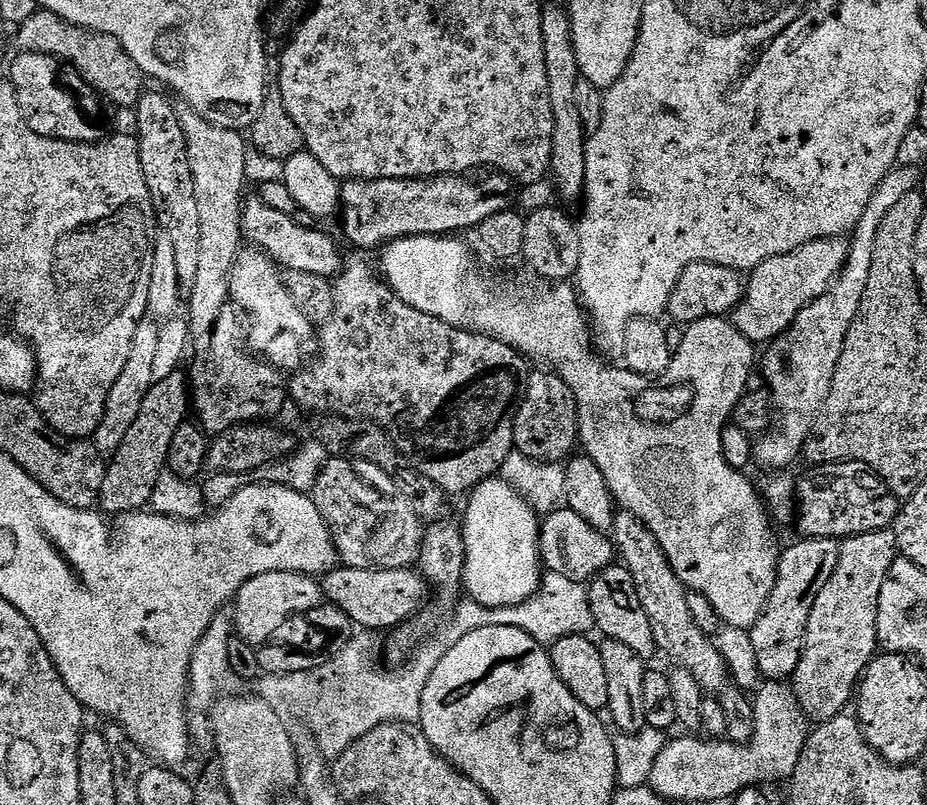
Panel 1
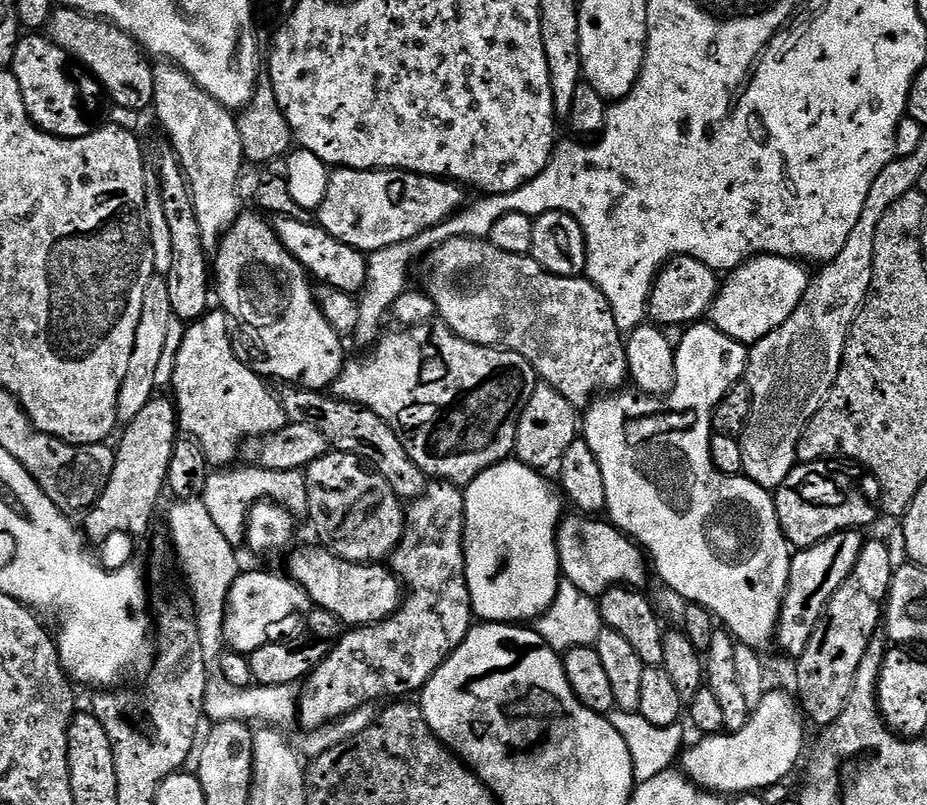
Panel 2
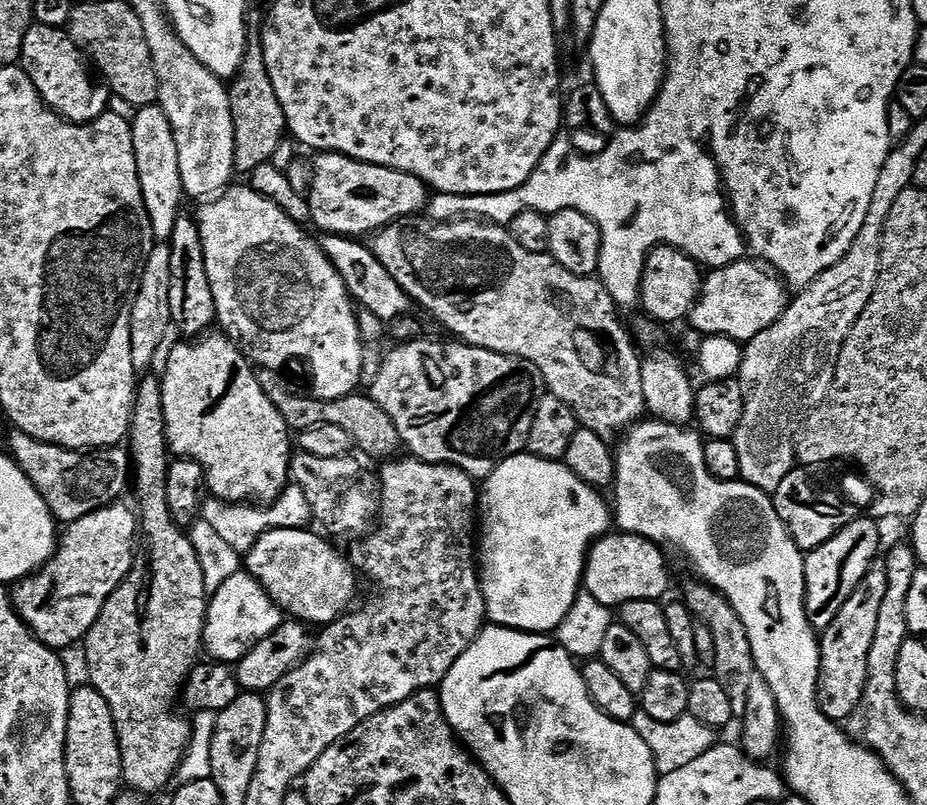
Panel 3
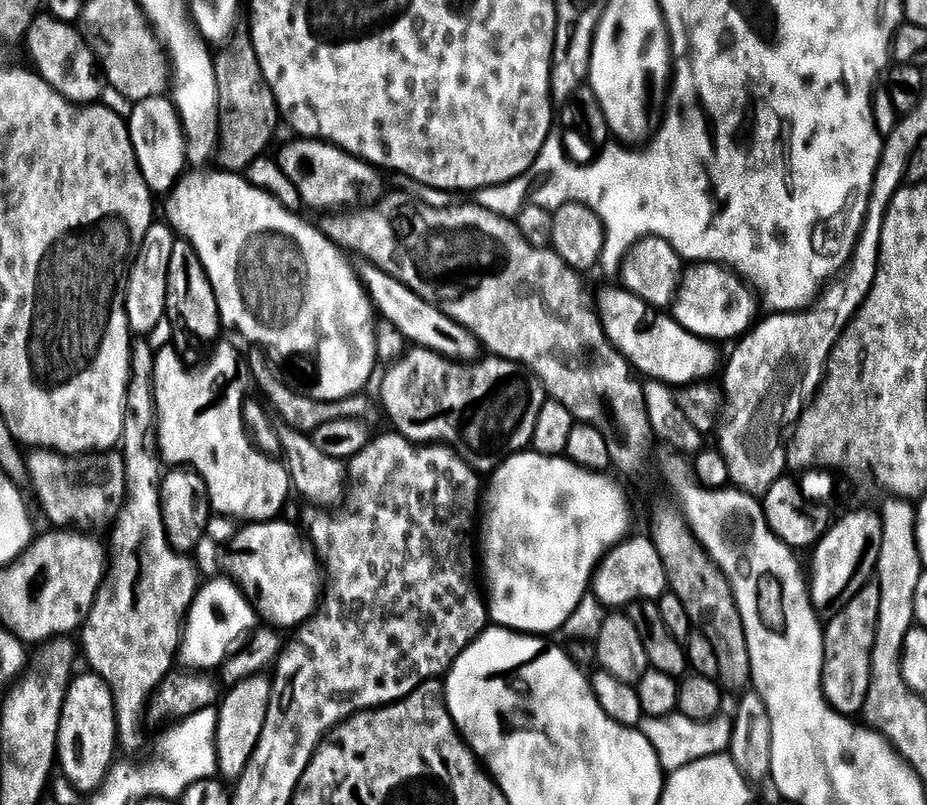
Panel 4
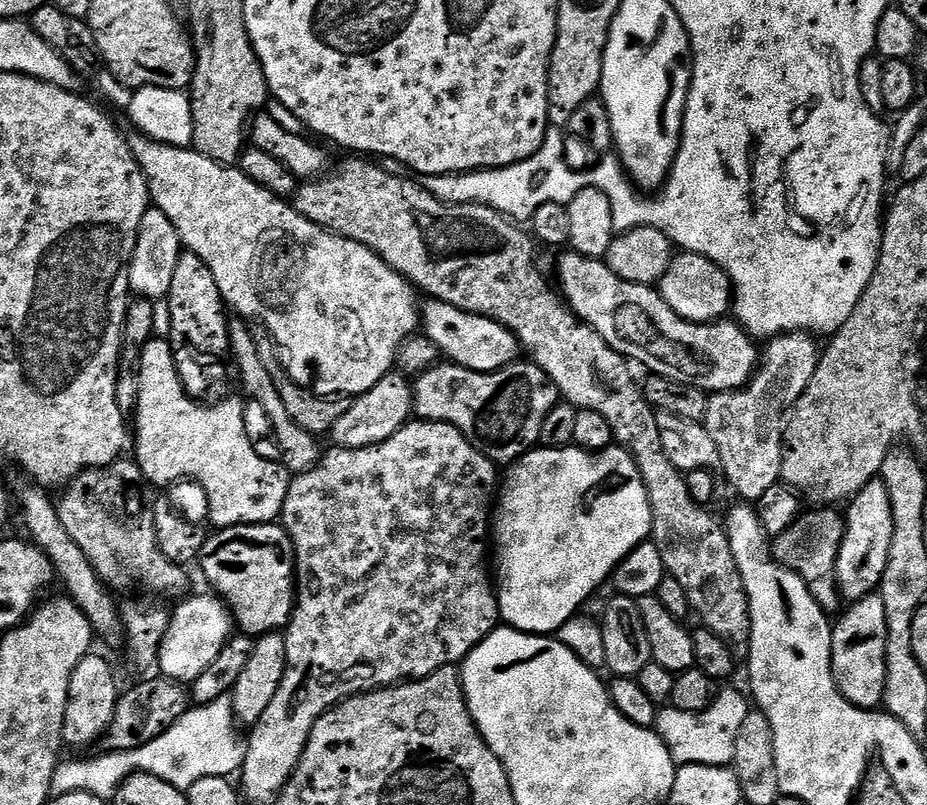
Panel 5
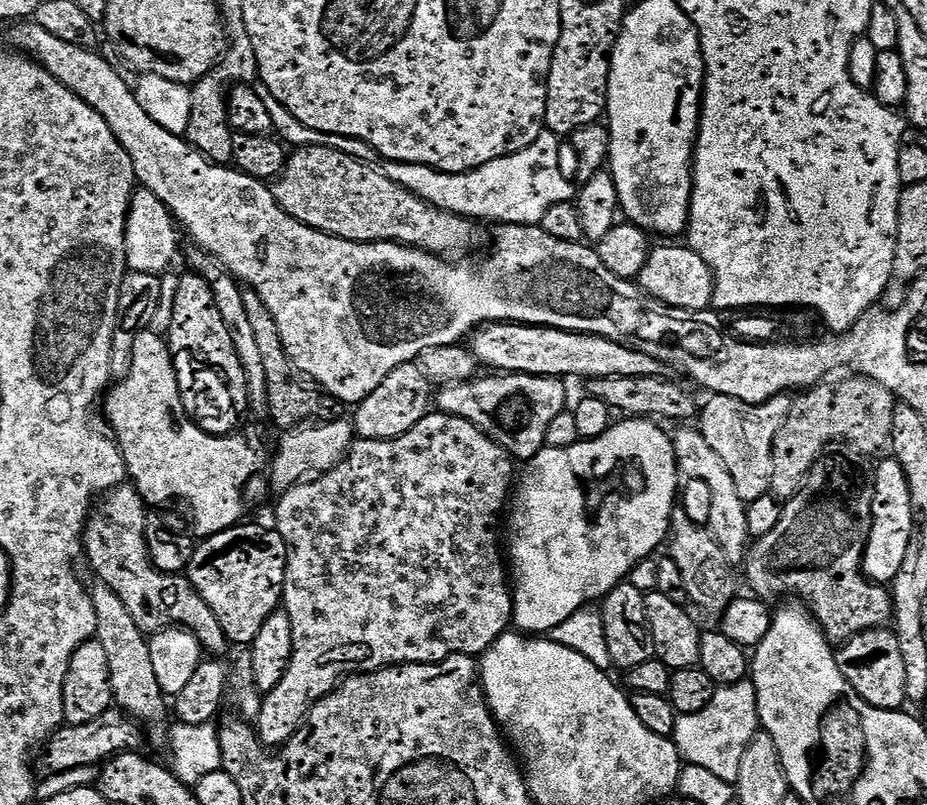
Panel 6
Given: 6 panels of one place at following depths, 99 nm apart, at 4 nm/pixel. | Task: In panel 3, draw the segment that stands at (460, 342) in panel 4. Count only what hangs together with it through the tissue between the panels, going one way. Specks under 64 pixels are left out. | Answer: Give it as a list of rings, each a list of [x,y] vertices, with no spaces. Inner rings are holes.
[[[324,234],[321,237],[318,240],[320,249],[328,255],[328,261],[342,278],[349,296],[360,308],[370,310],[370,314],[374,314],[385,322],[391,322],[407,314],[408,307],[410,307],[407,294],[402,290],[402,286],[398,286],[398,282],[394,282],[386,266],[378,262],[378,258],[372,253],[367,243],[351,236]]]

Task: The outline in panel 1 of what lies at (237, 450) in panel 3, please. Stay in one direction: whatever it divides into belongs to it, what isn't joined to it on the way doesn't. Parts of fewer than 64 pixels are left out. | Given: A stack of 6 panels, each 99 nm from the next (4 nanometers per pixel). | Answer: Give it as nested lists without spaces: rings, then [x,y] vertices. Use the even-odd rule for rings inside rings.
[[[225,306],[220,311],[207,349],[208,364],[212,367],[208,372],[208,381],[194,388],[194,412],[200,415],[199,423],[209,434],[222,433],[241,422],[255,421],[259,412],[264,416],[276,416],[283,410],[284,400],[286,404],[286,384],[280,381],[281,373],[271,364],[261,362],[245,351],[241,329],[240,332],[236,329],[236,316],[238,320],[237,309],[232,306]]]

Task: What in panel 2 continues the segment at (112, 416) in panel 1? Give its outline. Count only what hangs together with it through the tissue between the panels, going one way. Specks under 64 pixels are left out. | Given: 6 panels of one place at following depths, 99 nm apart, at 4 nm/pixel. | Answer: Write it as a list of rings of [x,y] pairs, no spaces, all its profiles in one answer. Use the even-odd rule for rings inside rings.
[[[157,274],[152,277],[150,286],[146,286],[146,298],[142,298],[142,318],[138,318],[138,330],[134,338],[134,354],[130,354],[130,370],[126,370],[126,378],[122,378],[122,390],[118,390],[116,419],[121,425],[126,426],[131,420],[138,418],[142,406],[146,406],[146,402],[157,395],[155,378],[173,318],[167,279]]]

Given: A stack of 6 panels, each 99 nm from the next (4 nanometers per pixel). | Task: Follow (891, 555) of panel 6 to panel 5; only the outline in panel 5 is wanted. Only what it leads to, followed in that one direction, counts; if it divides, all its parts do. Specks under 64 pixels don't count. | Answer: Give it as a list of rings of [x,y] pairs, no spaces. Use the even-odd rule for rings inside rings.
[[[880,478],[865,484],[857,496],[851,497],[848,506],[844,541],[836,559],[836,587],[845,601],[855,602],[873,595],[880,587],[894,538],[894,514],[888,488]]]

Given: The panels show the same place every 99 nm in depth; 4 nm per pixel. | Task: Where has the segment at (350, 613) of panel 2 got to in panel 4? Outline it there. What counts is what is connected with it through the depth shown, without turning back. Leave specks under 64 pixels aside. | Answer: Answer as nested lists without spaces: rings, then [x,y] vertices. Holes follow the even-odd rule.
[[[277,518],[245,523],[223,545],[220,568],[224,571],[221,573],[248,597],[265,625],[277,630],[292,630],[311,619],[318,606],[318,572],[312,569],[314,556],[301,529],[282,521]]]

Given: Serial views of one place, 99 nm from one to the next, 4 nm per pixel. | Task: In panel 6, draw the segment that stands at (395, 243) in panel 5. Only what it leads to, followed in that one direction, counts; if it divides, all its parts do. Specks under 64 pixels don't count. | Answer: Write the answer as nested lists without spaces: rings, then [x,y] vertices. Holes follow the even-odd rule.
[[[310,144],[307,146],[300,146],[289,155],[286,166],[282,170],[282,174],[277,176],[275,180],[271,181],[270,187],[274,198],[278,202],[278,206],[282,206],[282,210],[286,210],[286,214],[290,214],[290,218],[294,218],[298,222],[302,222],[306,226],[310,226],[319,232],[325,232],[331,236],[337,236],[343,240],[352,240],[355,244],[377,244],[383,240],[394,240],[397,244],[406,244],[412,248],[423,248],[425,252],[439,254],[439,252],[460,252],[468,250],[478,245],[482,238],[480,236],[481,225],[477,221],[469,220],[462,216],[456,216],[452,212],[443,212],[441,208],[434,208],[427,204],[421,196],[415,196],[410,190],[399,188],[397,184],[390,178],[386,178],[386,174],[380,172],[379,167],[373,166],[371,163],[363,160],[355,160],[350,154],[342,154],[333,148],[327,148],[325,144]],[[678,506],[672,512],[672,527],[666,548],[669,548],[670,557],[682,574],[687,599],[696,603],[702,611],[723,614],[737,599],[736,576],[732,573],[735,572],[734,565],[726,558],[722,546],[705,525],[695,524],[686,518],[683,507]]]

